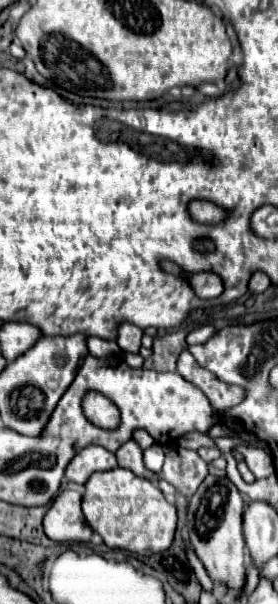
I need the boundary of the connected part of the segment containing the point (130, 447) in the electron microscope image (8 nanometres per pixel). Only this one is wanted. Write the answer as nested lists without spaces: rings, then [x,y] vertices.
[[[126,441],[126,443],[120,447],[120,451],[116,453],[116,457],[118,457],[118,465],[120,465],[120,467],[130,469],[132,473],[136,473],[136,475],[140,475],[140,477],[146,477],[146,479],[150,479],[150,481],[154,481],[154,483],[158,481],[158,475],[152,473],[152,471],[148,471],[148,469],[144,467],[144,463],[142,463],[142,449],[138,447],[136,441]]]

